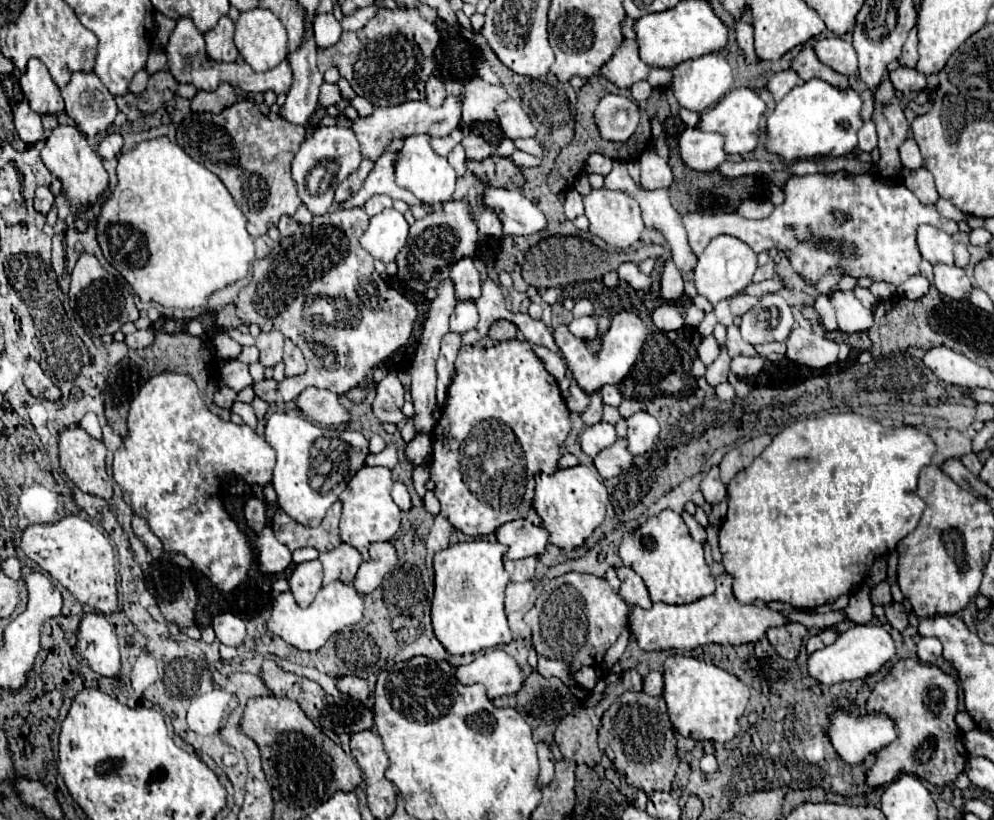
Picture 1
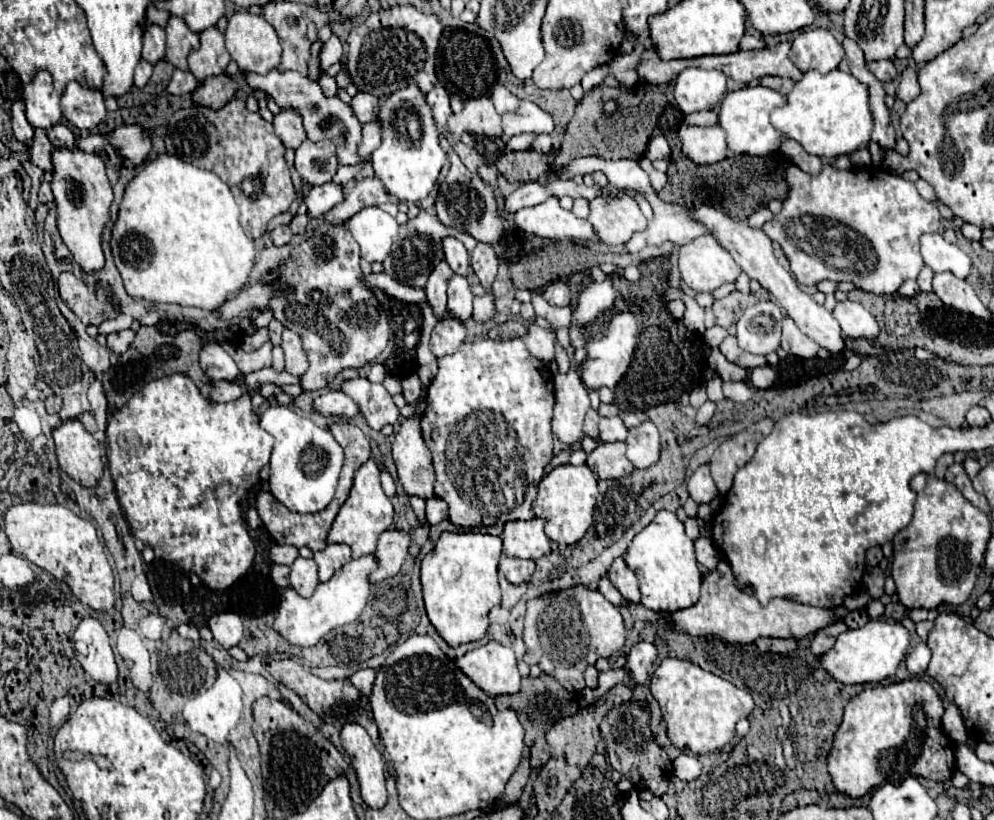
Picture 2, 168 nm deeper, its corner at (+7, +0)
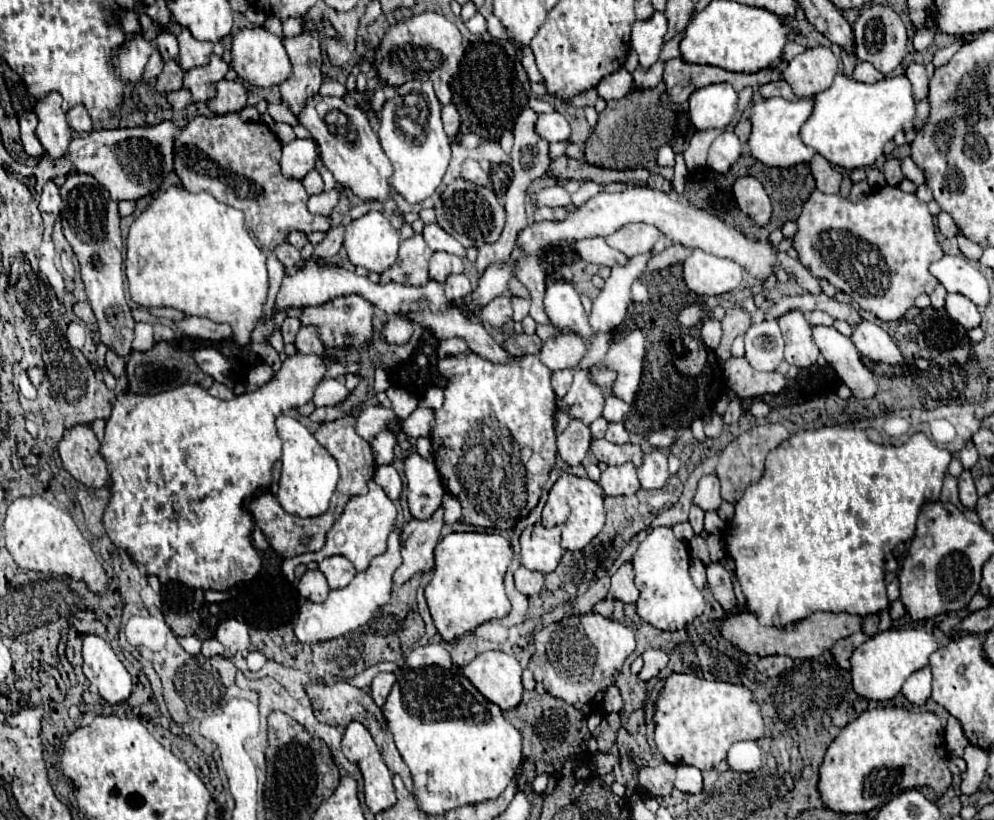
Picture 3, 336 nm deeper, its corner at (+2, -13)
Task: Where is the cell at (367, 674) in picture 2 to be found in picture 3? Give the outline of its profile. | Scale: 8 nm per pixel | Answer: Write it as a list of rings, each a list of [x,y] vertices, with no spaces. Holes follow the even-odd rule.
[[[389,672],[377,674],[377,676],[373,678],[373,684],[371,684],[371,698],[373,698],[373,702],[375,702],[377,706],[383,706],[383,704],[385,704],[387,696],[389,696],[393,684],[395,684],[395,680],[397,680],[397,676],[395,676],[395,674],[389,674]]]

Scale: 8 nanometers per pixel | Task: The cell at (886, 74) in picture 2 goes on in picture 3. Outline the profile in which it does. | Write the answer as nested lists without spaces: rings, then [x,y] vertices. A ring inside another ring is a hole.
[[[859,62],[859,64],[855,66],[851,78],[857,80],[857,82],[879,82],[879,80],[883,80],[885,76],[883,76],[881,72],[877,72],[877,70],[873,68],[873,64],[869,64],[869,62]]]

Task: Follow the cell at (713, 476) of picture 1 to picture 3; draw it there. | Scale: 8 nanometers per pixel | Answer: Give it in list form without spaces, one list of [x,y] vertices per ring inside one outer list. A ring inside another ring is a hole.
[[[715,474],[711,476],[703,476],[699,480],[699,488],[695,494],[695,504],[701,510],[717,510],[721,506],[721,494],[719,494],[719,478]]]

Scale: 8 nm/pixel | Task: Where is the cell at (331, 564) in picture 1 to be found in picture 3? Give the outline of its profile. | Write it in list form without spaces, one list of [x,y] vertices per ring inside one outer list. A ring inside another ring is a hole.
[[[329,556],[319,562],[319,570],[325,574],[331,588],[343,588],[355,578],[355,568],[345,556]]]

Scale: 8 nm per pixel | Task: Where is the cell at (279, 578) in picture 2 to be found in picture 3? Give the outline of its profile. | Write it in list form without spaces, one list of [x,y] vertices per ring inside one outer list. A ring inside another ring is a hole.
[[[373,480],[369,482],[369,492],[363,496],[353,496],[349,498],[349,502],[345,504],[343,514],[337,518],[337,522],[331,526],[331,530],[327,532],[327,542],[325,546],[315,553],[305,553],[300,556],[295,556],[283,562],[283,574],[287,580],[295,580],[293,570],[297,564],[308,564],[309,562],[321,562],[327,556],[335,556],[341,554],[345,558],[351,560],[351,564],[355,566],[357,572],[363,572],[369,568],[371,558],[383,554],[387,550],[387,536],[395,526],[395,506],[393,502],[387,498],[387,494],[383,492],[381,486],[377,486]]]

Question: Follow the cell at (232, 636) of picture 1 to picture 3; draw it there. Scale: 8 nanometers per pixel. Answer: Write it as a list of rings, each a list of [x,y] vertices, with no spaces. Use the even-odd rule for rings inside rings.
[[[235,618],[231,620],[225,620],[219,624],[217,628],[217,640],[231,652],[241,652],[243,656],[249,654],[249,646],[251,646],[251,640],[249,640],[249,628],[245,622],[239,622]]]

